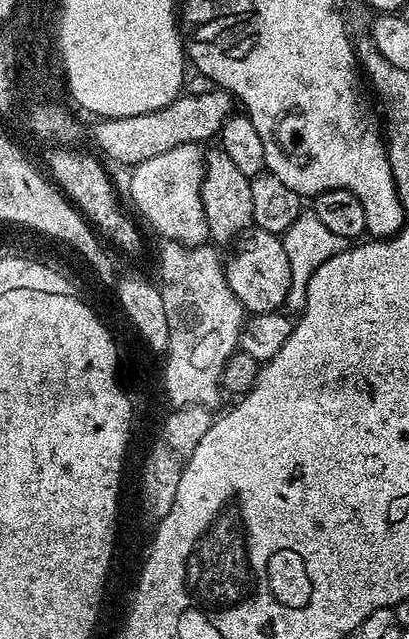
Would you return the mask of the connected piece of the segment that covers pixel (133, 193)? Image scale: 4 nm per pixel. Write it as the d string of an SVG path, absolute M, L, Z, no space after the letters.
M177 145L169 152L142 161L131 169L128 190L135 208L143 218L167 241L185 246L205 245L210 229L204 216L200 196L203 167L192 160L193 146Z

